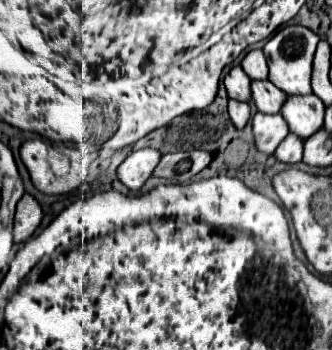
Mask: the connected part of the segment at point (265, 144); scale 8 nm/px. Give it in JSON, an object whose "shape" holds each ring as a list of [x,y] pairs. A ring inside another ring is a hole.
{"shape":[[[254,114],[252,116],[252,132],[254,142],[260,152],[274,154],[278,142],[284,140],[284,134],[288,134],[288,124],[280,114]]]}

